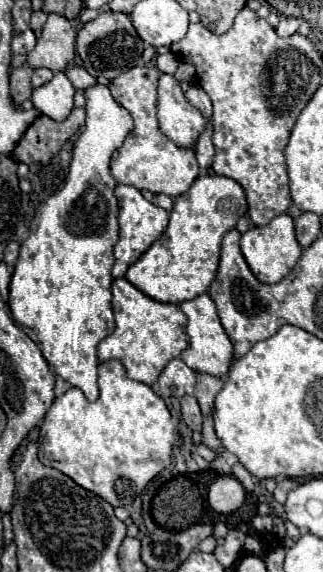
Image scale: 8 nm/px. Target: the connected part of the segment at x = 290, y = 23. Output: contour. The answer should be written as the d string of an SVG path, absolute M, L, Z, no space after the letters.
M281 16L281 22L279 22L279 26L275 30L277 30L277 34L281 38L287 38L287 36L295 34L297 28L299 28L299 20L297 18L285 18L285 16Z

